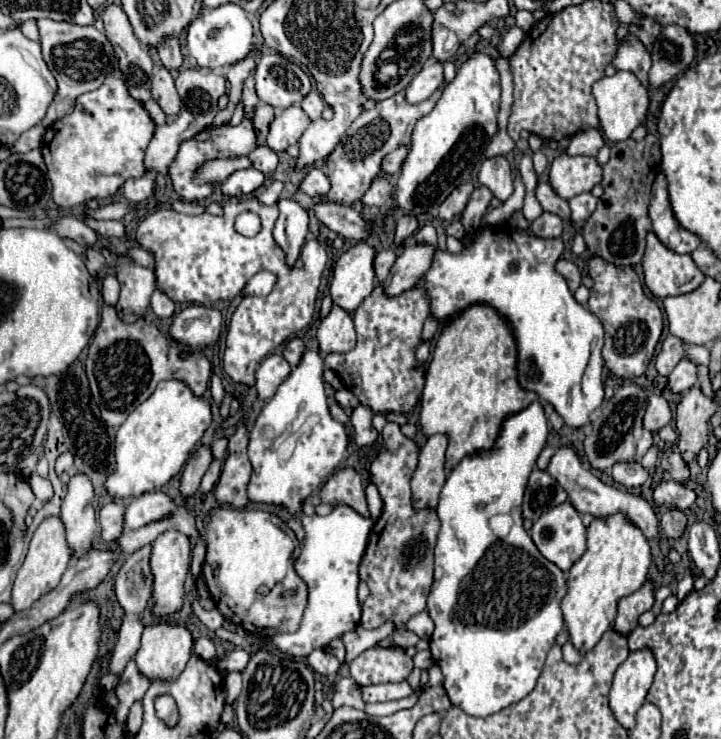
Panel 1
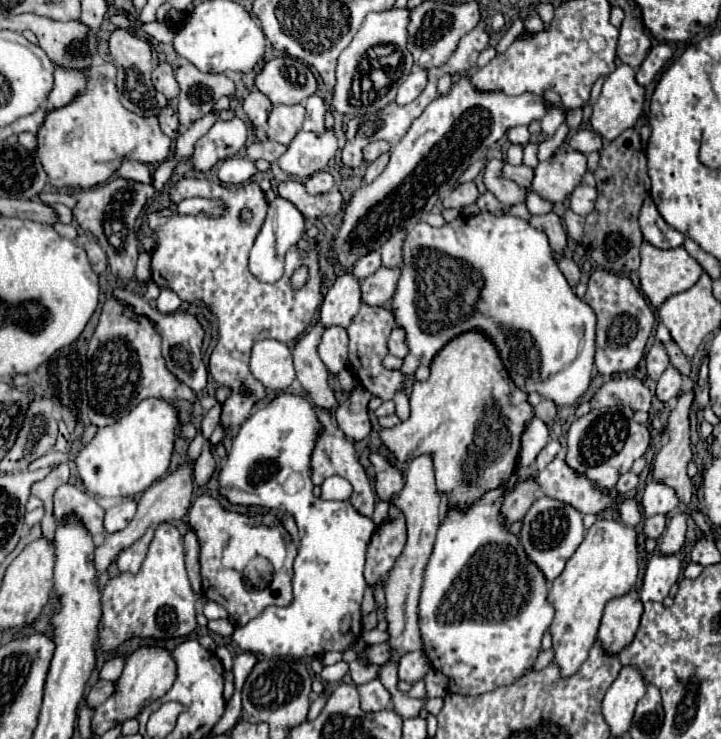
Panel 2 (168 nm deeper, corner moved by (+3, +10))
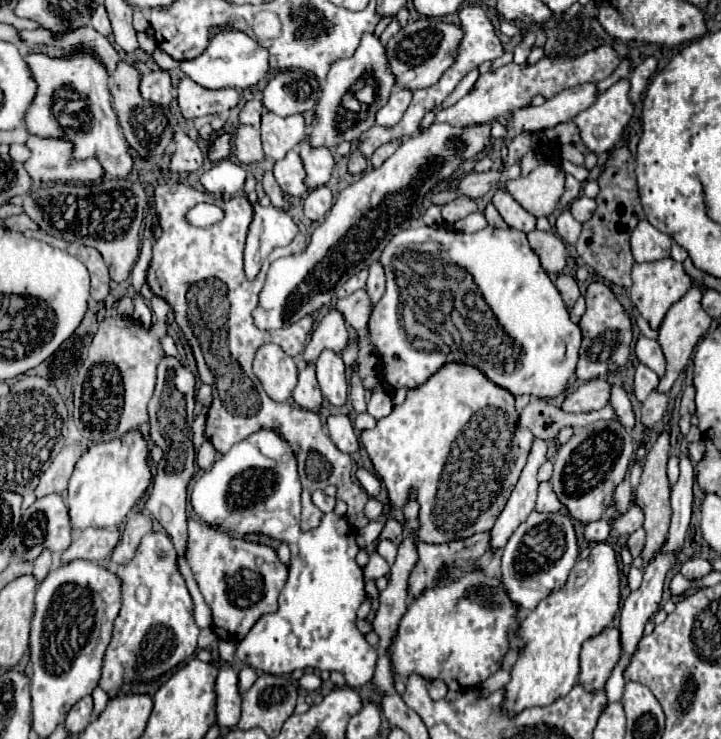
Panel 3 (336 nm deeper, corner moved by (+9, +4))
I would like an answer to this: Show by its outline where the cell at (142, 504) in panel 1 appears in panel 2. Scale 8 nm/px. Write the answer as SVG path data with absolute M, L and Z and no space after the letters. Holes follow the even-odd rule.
M125 498L119 504L107 508L107 512L105 512L105 532L111 534L111 532L117 532L117 530L123 530L131 522L135 512L137 512L137 500L135 498Z

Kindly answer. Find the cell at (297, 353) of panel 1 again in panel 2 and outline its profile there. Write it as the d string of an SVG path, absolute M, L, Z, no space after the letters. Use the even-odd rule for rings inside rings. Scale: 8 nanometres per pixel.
M317 322L295 342L291 354L295 362L297 380L309 392L313 404L325 410L333 410L337 406L337 400L334 391L327 384L329 372L317 354L317 344L323 331L321 322Z

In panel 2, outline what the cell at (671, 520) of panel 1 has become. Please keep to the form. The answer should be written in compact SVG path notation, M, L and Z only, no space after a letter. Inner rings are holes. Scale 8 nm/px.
M665 514L651 516L651 518L645 520L645 536L647 538L659 538L659 536L663 536L665 526L667 526L667 516Z

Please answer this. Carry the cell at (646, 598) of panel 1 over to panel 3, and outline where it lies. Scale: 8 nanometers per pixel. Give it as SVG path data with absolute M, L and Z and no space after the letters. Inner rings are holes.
M607 628L599 636L587 640L581 650L579 684L589 692L603 690L619 656L621 656L621 646L619 646L617 628Z

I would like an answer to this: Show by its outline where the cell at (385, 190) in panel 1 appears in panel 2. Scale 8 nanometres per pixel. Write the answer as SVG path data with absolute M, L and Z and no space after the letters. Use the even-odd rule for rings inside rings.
M383 154L383 156L379 156L375 162L371 162L371 164L367 166L367 172L365 172L363 184L371 184L371 182L373 182L373 180L385 170L387 162L389 162L389 154Z

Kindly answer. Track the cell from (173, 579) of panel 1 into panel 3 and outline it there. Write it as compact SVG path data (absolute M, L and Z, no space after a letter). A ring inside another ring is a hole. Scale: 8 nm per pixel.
M151 532L143 538L139 544L139 550L135 552L135 558L131 562L113 566L113 570L123 580L123 606L115 620L113 638L105 652L105 664L103 664L103 676L99 686L107 692L109 700L119 696L123 690L123 684L149 684L153 680L159 680L163 674L179 666L181 662L189 660L197 650L197 638L199 638L199 626L193 622L193 602L189 596L189 590L177 570L177 552L173 548L173 542L163 532Z

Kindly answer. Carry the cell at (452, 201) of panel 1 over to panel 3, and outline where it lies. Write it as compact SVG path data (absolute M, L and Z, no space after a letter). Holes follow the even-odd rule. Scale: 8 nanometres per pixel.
M457 198L443 206L443 218L447 224L455 224L457 220L461 220L473 212L477 212L477 204L471 198Z

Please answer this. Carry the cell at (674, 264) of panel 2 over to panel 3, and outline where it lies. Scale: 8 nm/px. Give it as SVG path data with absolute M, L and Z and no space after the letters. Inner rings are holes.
M665 258L659 262L649 264L635 264L633 266L633 286L629 290L629 298L637 306L639 314L649 322L653 330L659 330L667 310L691 288L691 278L685 274L683 264L675 262L673 258Z

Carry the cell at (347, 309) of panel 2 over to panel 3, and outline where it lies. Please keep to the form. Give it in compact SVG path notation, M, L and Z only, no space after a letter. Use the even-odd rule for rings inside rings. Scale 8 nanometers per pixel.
M329 312L313 330L311 340L303 352L305 364L315 364L323 350L341 354L349 342L349 328L339 312Z

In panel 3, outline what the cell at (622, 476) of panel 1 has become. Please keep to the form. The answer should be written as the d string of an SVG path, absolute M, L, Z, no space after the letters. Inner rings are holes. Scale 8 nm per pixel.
M609 506L609 508L607 508L607 512L605 512L605 516L603 516L601 520L591 522L591 524L585 528L585 532L583 532L583 536L585 536L587 544L607 542L607 540L609 540L609 520L611 520L611 518L615 518L615 516L617 516L617 514L615 514L615 508L613 508L613 506Z

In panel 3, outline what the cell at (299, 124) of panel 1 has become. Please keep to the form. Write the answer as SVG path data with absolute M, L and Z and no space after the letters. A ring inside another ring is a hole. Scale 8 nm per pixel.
M265 112L261 118L261 142L267 158L283 160L305 138L305 120L301 114L281 118L273 112Z

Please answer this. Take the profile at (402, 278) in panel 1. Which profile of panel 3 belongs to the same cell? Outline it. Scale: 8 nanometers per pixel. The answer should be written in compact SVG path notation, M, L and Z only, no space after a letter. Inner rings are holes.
M357 290L355 294L351 294L351 296L343 298L343 300L337 300L335 310L341 312L347 326L351 326L353 330L363 330L363 328L367 328L367 320L371 316L373 306L371 306L371 302L367 298L367 292Z

